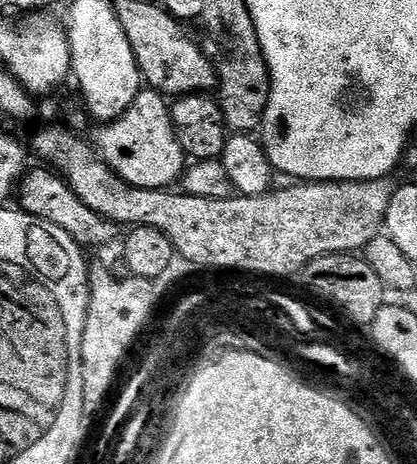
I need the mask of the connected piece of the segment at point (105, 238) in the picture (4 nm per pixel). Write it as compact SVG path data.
M31 168L16 190L16 201L22 212L44 219L48 223L56 223L56 227L68 231L68 235L72 235L74 240L87 250L112 244L114 236L120 232L119 226L92 211L92 207L88 207L88 203L84 203L84 199L80 199L80 195L76 195L76 191L72 191L69 183L58 176L53 168L41 168Z

